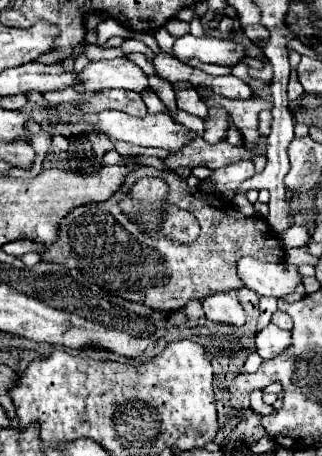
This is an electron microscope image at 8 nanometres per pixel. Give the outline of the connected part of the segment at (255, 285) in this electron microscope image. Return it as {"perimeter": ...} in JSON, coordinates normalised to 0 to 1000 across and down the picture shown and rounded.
{"perimeter":[[[758,564],[739,577],[739,603],[758,625],[801,647],[832,651],[888,651],[919,638],[938,621],[938,603],[919,581],[901,577],[807,577],[801,568]]]}

